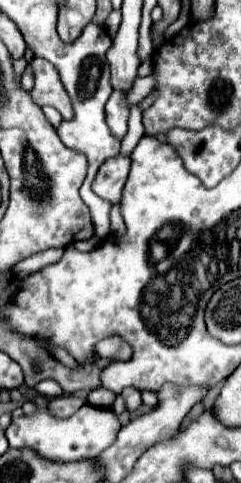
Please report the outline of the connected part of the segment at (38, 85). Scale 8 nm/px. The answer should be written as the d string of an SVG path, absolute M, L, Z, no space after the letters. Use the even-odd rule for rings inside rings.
M33 59L33 61L29 61L29 65L33 67L33 73L35 73L35 87L31 91L33 101L39 107L51 105L63 115L63 119L71 119L73 117L71 101L69 101L67 93L63 91L57 69L45 59Z

